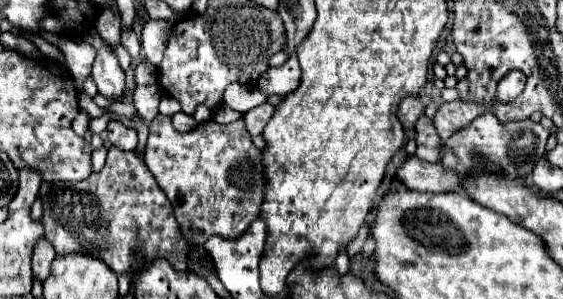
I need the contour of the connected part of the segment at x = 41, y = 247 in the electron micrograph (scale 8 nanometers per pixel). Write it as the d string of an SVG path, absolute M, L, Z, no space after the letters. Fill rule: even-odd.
M39 238L39 242L35 244L35 250L33 250L33 258L31 258L31 268L33 268L33 274L41 280L41 278L47 278L49 274L49 266L55 258L55 250L53 246L45 240L45 238Z

